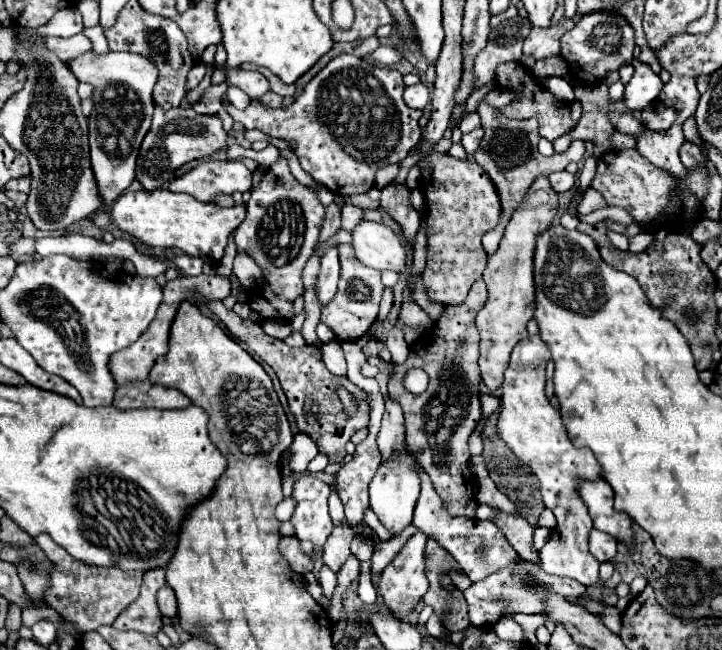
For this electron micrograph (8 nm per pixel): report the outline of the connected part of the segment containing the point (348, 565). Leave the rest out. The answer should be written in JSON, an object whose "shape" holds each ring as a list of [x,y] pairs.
{"shape":[[[349,556],[347,562],[339,568],[337,572],[337,588],[335,588],[335,596],[341,598],[345,594],[345,590],[359,578],[359,560],[355,556]]]}

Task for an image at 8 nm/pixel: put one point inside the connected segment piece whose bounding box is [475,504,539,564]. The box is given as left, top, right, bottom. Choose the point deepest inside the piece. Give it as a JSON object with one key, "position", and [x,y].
{"position":[517,530]}

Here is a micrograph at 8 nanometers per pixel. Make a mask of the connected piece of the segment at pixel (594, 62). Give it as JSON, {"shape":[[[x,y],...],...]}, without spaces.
{"shape":[[[617,12],[583,14],[575,28],[561,38],[561,56],[567,60],[571,72],[587,84],[597,84],[607,76],[607,72],[629,64],[633,60],[633,48],[633,28]]]}

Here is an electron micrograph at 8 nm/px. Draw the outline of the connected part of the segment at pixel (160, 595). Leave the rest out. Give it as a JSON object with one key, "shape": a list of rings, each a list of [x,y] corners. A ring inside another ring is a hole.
{"shape":[[[163,586],[157,592],[157,604],[159,604],[159,610],[163,616],[167,616],[167,618],[177,616],[177,598],[175,598],[175,592],[171,590],[171,586]]]}

